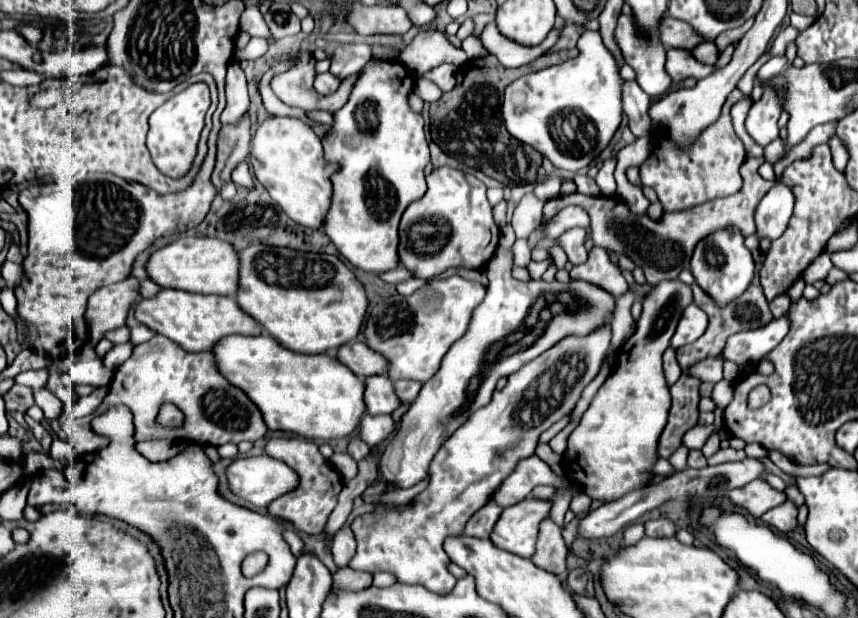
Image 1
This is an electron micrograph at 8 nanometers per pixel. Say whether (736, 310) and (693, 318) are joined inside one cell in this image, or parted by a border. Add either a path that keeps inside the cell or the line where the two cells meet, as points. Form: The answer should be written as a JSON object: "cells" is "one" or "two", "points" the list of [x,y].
{"cells":"two","points":[[676,350],[679,347],[683,347],[683,345],[694,343],[707,330],[708,315],[698,305],[695,305],[694,302]]}

